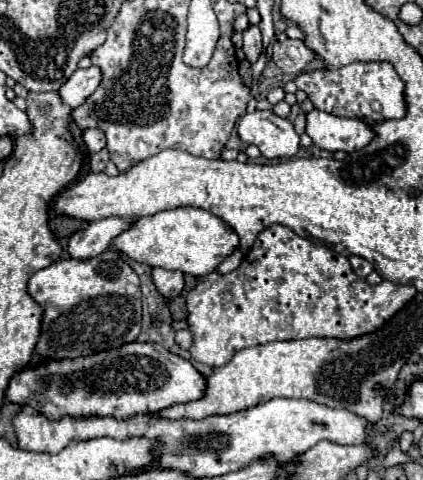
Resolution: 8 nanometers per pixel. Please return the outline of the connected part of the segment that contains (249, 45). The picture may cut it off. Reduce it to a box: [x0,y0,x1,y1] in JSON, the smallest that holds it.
[242,26,264,64]

